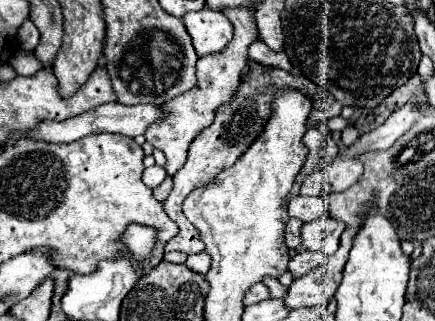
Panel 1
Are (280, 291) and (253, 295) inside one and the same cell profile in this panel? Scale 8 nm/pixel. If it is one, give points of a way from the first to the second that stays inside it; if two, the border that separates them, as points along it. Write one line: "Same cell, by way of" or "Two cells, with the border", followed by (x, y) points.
Two cells, with the border (262, 281), (270, 291), (269, 297)

